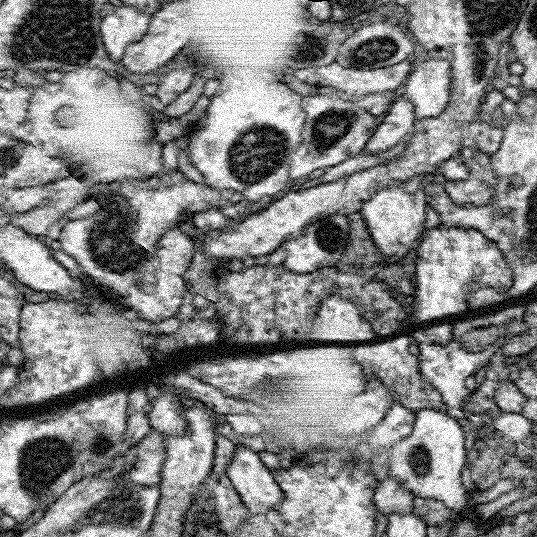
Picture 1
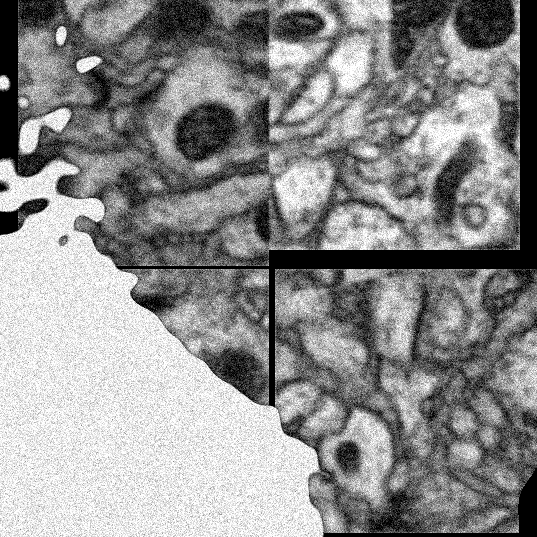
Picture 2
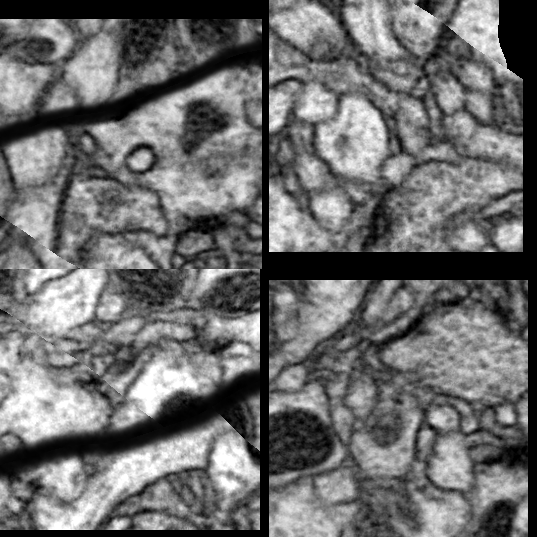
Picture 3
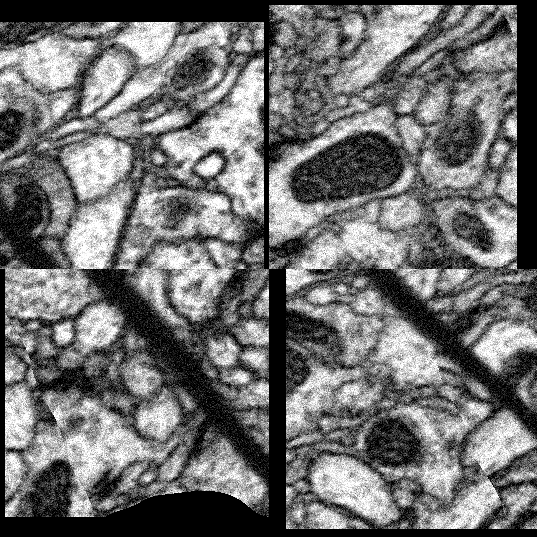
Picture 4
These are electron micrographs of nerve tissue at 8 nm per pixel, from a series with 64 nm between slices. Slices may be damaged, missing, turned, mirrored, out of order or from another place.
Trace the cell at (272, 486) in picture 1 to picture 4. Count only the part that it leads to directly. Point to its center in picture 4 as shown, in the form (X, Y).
(12, 422)

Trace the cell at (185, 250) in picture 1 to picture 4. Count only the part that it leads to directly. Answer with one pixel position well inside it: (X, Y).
(469, 413)

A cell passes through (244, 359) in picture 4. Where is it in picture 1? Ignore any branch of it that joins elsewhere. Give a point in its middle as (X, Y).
(534, 411)

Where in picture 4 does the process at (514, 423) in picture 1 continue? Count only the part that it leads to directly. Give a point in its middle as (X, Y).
(237, 376)

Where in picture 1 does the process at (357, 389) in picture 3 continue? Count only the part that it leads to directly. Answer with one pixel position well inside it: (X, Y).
(168, 417)

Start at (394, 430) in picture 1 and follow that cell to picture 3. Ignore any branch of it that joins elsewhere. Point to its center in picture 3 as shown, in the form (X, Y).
(319, 102)

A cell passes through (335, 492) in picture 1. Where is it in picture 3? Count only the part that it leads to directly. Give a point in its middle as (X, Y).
(521, 520)

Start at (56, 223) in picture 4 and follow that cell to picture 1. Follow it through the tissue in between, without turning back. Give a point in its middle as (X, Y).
(362, 252)

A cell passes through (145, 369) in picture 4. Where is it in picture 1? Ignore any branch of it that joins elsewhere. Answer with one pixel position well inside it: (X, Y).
(392, 498)

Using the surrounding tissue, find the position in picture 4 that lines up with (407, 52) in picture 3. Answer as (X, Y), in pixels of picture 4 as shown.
(184, 319)

